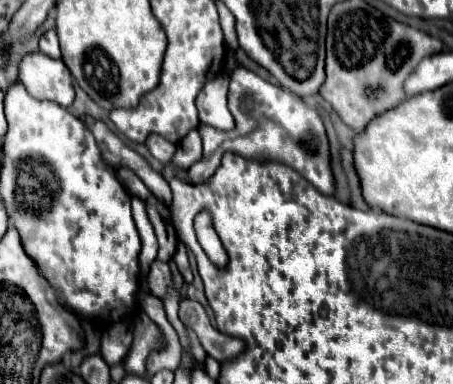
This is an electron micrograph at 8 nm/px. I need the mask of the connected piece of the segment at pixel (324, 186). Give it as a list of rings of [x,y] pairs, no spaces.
[[[235,68],[229,84],[229,110],[235,118],[235,128],[221,132],[210,126],[200,124],[199,134],[203,138],[203,158],[195,162],[187,174],[189,184],[203,184],[219,168],[221,156],[225,152],[241,154],[243,158],[255,160],[275,160],[291,166],[301,176],[305,176],[321,194],[335,194],[335,178],[331,172],[331,152],[329,138],[321,116],[303,104],[303,100],[279,86],[273,86],[259,78],[257,74]]]

